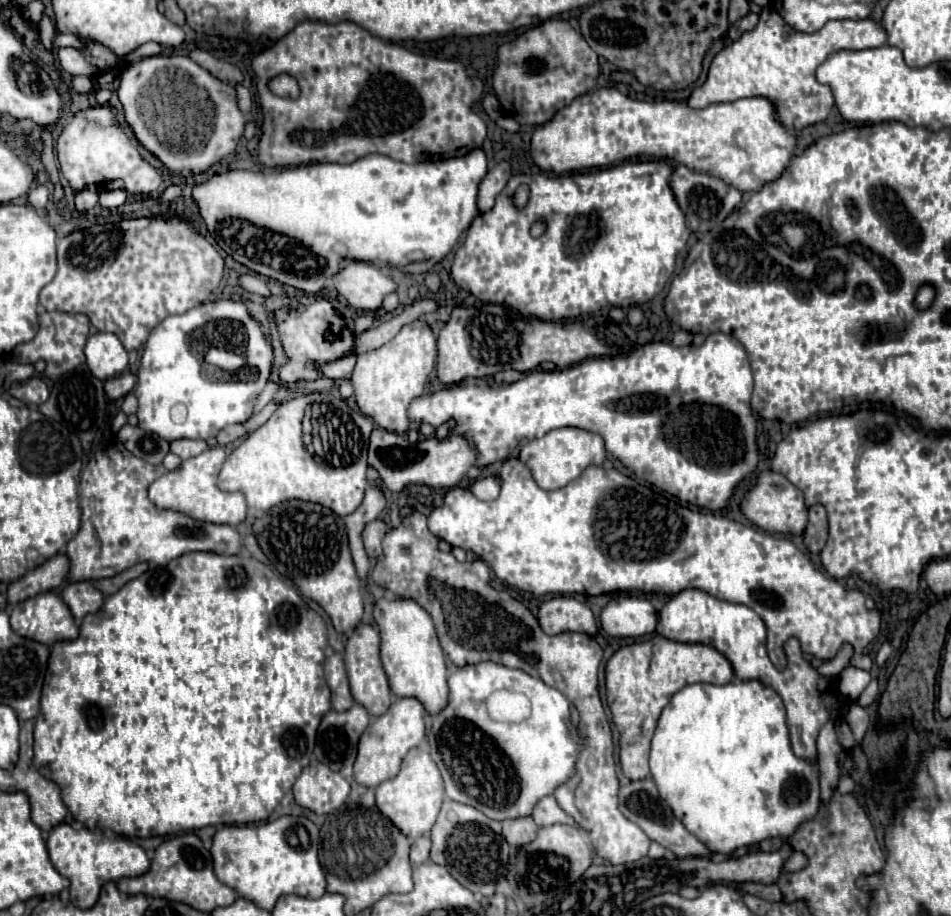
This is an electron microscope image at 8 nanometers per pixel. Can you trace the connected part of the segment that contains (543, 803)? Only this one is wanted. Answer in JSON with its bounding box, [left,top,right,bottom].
[532,797,578,827]

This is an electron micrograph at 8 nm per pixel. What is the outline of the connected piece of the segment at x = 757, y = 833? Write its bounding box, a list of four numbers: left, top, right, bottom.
[650,681,820,855]

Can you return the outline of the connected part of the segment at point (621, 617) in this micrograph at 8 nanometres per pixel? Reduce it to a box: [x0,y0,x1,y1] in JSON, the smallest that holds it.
[600,597,656,637]

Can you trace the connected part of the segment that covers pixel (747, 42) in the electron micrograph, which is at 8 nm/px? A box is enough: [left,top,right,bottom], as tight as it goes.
[690,7,886,129]

